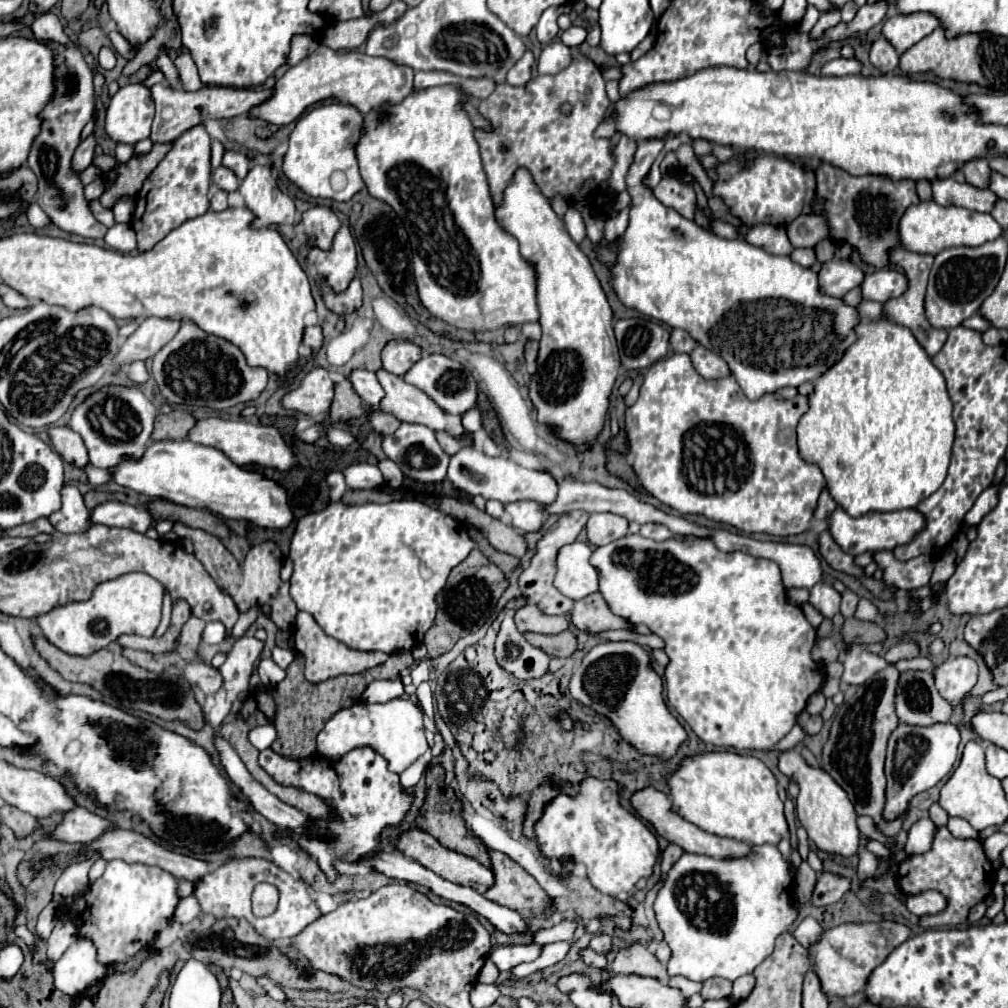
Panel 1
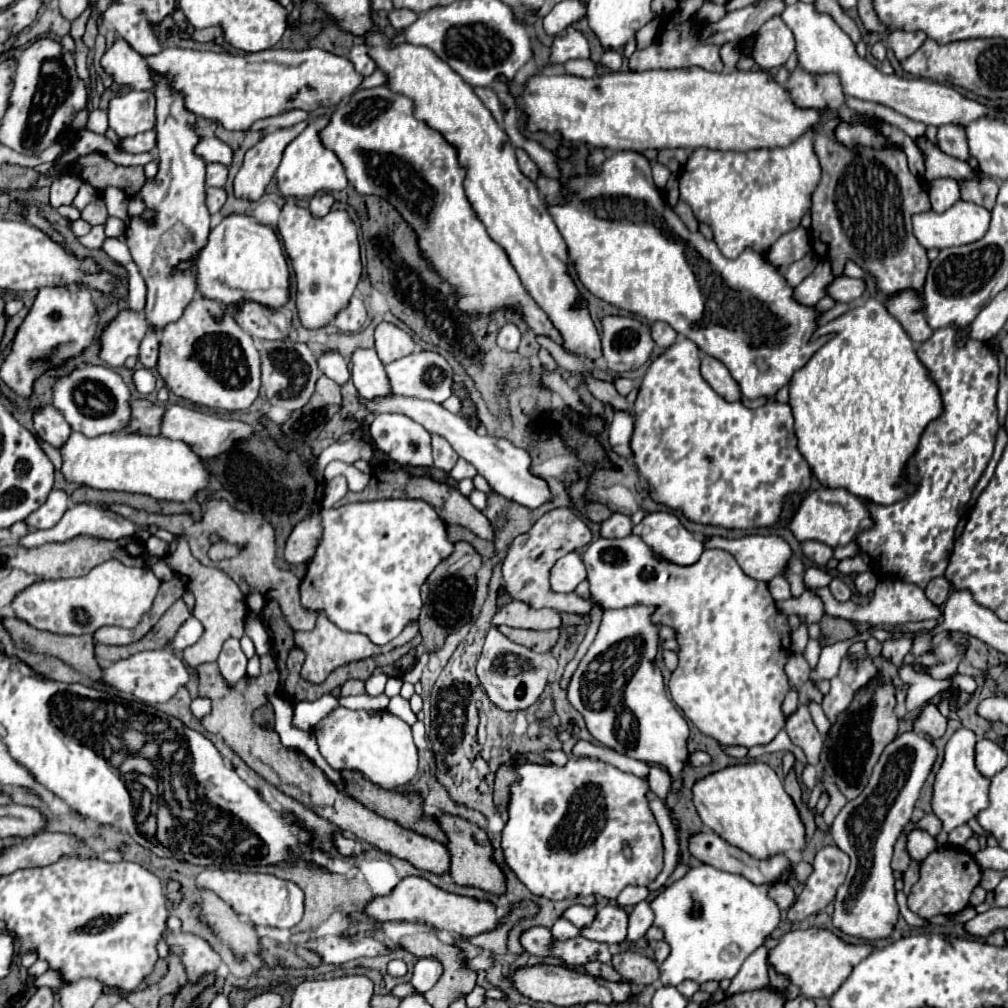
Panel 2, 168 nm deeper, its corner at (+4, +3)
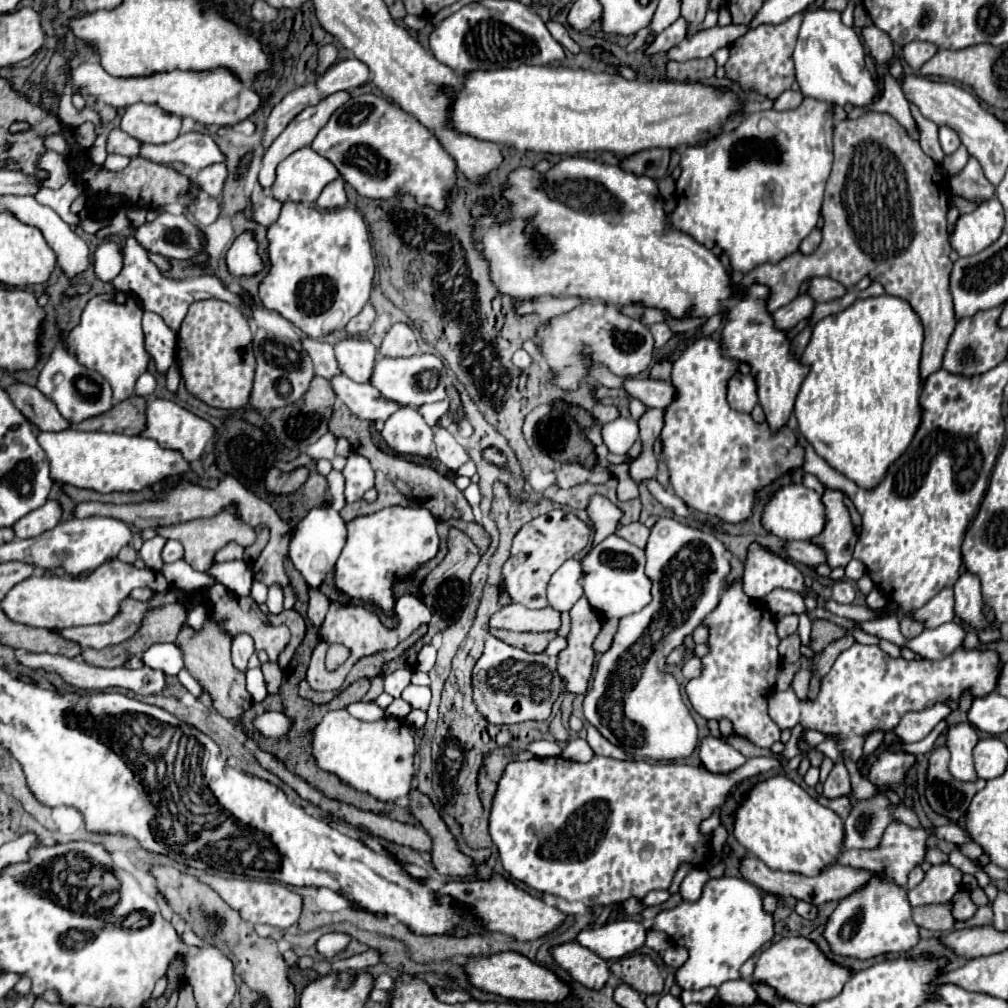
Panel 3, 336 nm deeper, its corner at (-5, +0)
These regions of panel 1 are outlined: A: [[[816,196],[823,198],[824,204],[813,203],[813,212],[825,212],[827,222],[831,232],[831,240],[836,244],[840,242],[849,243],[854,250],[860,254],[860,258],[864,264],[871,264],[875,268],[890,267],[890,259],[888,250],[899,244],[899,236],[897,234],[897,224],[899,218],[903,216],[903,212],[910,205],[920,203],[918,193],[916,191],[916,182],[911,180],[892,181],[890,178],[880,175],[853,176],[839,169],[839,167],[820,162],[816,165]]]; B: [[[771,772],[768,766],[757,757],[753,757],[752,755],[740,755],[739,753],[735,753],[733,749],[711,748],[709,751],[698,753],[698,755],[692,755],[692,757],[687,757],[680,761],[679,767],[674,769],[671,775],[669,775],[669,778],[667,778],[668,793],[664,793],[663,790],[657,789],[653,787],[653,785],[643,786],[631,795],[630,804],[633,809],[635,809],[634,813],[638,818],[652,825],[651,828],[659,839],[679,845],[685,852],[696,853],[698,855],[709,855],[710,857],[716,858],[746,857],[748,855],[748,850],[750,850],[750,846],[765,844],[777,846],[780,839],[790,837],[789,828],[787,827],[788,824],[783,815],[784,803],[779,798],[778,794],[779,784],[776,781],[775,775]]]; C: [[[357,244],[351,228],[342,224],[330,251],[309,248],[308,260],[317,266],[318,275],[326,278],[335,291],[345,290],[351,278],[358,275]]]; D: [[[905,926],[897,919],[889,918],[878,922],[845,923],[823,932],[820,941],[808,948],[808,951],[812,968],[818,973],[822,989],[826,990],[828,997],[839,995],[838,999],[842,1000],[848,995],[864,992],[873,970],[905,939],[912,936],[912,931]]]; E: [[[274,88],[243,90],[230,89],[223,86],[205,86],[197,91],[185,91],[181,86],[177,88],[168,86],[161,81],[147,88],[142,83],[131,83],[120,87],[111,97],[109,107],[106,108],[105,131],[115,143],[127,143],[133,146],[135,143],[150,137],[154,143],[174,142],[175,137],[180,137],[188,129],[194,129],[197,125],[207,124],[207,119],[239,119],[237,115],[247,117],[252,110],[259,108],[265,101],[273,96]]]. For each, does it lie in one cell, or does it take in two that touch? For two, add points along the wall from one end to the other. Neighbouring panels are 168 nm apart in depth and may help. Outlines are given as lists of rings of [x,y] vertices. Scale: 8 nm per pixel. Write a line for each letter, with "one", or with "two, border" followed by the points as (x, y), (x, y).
A: one
B: two, border (668, 793), (671, 804), (670, 808), (686, 820), (712, 834), (728, 836), (750, 845)
C: one
D: one
E: two, border (150, 89), (155, 109), (150, 136)

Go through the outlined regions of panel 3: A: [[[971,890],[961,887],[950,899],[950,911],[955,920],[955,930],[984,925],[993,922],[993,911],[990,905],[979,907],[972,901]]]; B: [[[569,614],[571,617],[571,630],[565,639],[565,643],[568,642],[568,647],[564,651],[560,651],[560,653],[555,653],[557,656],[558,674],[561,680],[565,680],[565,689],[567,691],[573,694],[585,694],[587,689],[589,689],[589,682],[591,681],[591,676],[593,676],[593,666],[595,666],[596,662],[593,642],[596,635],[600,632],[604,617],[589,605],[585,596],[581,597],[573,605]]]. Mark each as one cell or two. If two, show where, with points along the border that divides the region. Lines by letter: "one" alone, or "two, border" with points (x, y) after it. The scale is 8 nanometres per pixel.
A: two, border (979, 907), (970, 918), (955, 922)
B: one

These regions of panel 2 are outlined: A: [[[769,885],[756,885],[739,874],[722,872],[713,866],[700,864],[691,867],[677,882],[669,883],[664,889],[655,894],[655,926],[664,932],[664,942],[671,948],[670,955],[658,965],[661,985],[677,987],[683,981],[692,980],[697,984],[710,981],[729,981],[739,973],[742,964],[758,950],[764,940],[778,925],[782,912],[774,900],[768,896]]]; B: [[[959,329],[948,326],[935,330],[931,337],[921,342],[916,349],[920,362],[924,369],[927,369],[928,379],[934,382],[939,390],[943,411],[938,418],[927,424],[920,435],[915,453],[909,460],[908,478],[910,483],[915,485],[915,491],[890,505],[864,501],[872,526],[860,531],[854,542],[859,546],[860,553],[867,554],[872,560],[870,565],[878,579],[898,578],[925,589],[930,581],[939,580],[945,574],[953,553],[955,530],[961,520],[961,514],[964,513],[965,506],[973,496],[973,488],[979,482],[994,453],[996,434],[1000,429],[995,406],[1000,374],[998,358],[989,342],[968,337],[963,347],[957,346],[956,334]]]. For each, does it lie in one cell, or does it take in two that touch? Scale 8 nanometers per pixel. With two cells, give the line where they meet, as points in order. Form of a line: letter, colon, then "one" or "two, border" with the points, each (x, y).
A: one
B: one

